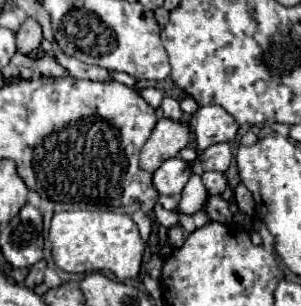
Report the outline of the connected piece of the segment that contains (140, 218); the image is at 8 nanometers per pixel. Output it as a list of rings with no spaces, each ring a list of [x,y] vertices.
[[[137,210],[131,218],[133,218],[133,222],[139,226],[141,238],[147,242],[147,240],[149,240],[149,234],[151,234],[151,218],[149,218],[143,210]]]

